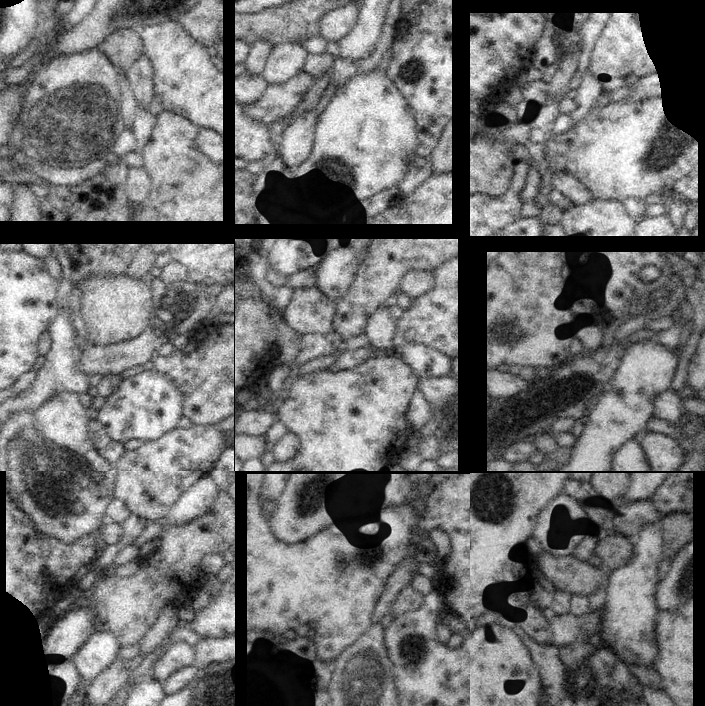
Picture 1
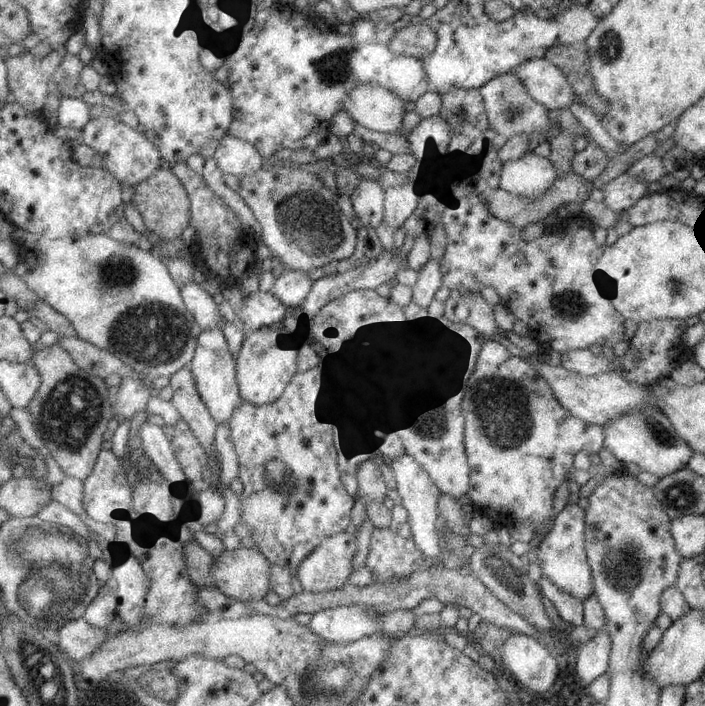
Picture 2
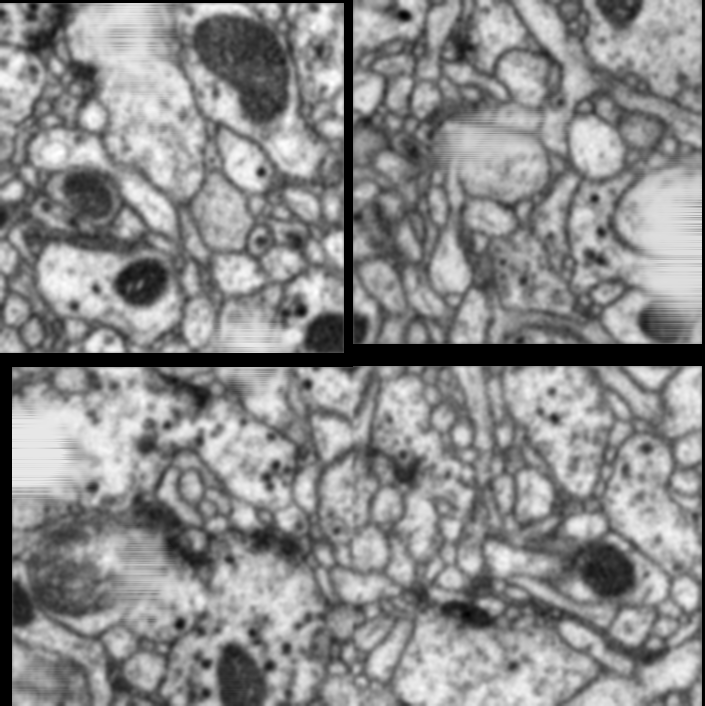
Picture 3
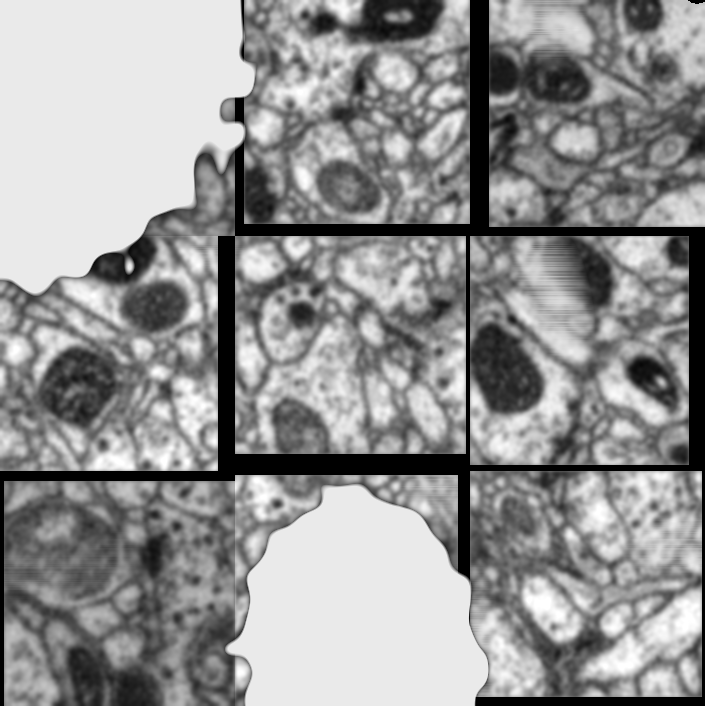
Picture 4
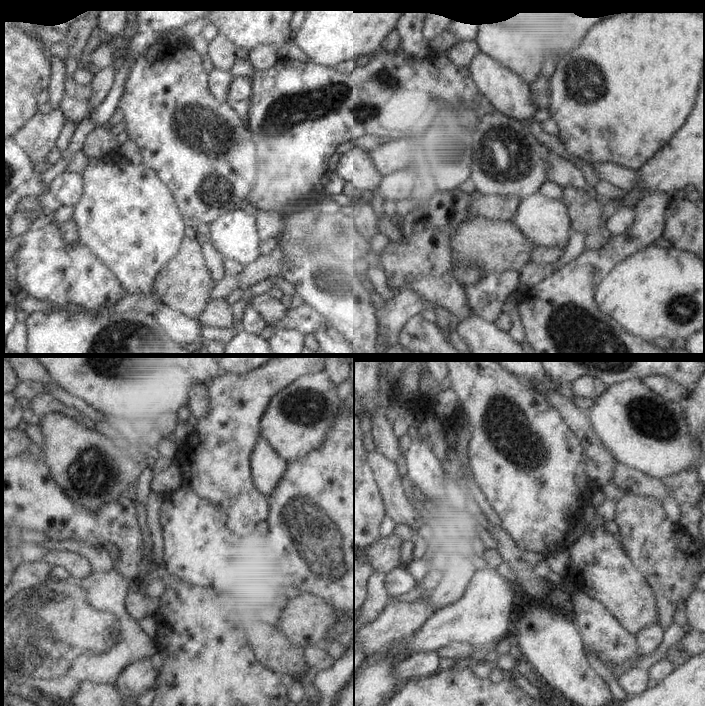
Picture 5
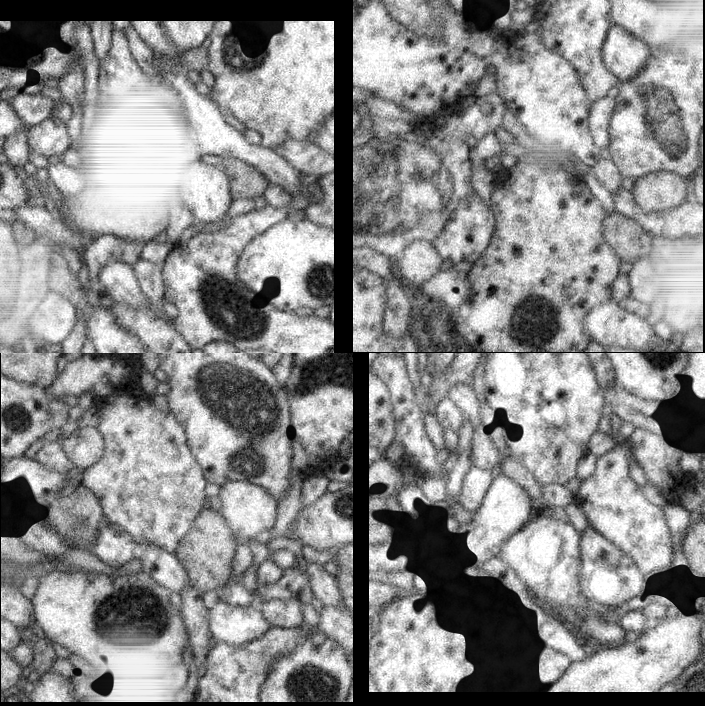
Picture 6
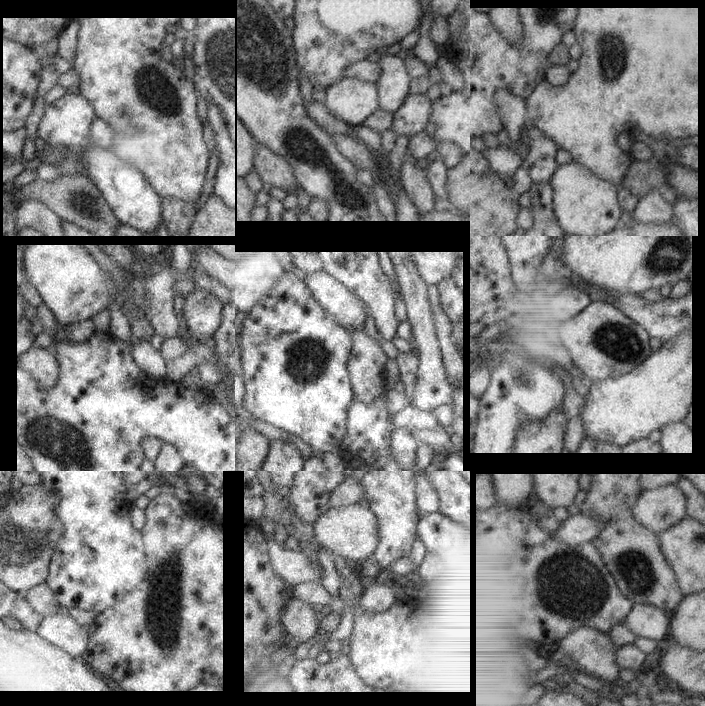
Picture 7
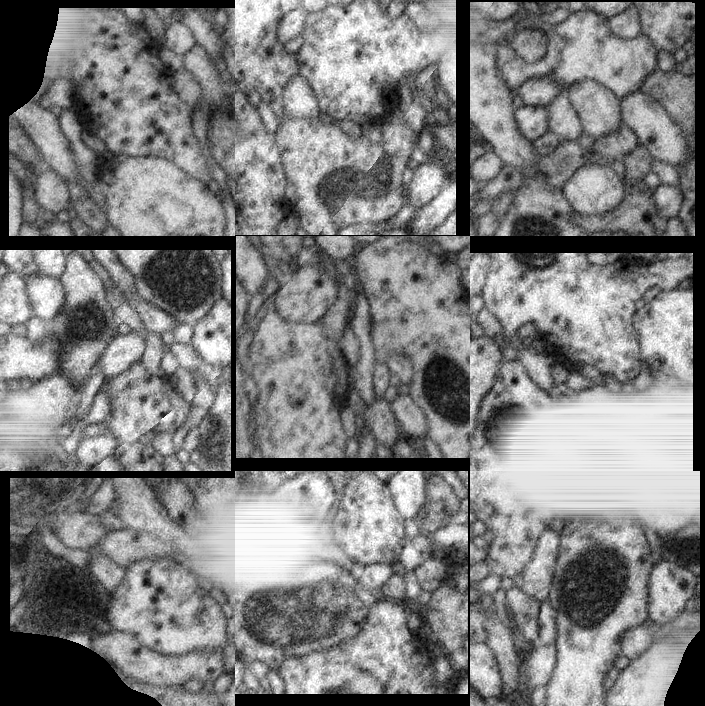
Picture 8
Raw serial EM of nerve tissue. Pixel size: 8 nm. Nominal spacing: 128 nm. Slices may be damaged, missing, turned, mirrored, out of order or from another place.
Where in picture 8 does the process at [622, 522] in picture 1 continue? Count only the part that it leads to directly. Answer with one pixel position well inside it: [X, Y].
[615, 146]

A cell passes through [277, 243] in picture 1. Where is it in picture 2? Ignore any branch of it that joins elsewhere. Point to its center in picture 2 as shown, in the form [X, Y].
[215, 372]

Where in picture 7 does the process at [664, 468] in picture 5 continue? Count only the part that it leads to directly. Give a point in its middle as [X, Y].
[603, 343]

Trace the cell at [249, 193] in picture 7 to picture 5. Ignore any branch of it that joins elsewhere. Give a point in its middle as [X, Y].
[185, 285]

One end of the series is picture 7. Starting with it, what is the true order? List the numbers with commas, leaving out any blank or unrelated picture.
7, 3, 6, 5, 4, 2, 8, 1

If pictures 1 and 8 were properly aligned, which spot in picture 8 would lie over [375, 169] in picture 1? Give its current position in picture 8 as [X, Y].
[203, 220]

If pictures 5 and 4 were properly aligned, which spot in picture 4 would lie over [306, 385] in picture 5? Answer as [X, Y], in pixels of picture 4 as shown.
[307, 296]

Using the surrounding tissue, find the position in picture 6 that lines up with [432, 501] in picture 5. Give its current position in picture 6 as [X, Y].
[446, 420]

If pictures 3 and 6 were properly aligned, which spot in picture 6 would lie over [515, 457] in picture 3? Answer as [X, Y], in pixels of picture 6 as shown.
[499, 448]

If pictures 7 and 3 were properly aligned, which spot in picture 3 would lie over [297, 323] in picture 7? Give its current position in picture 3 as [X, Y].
[321, 303]

